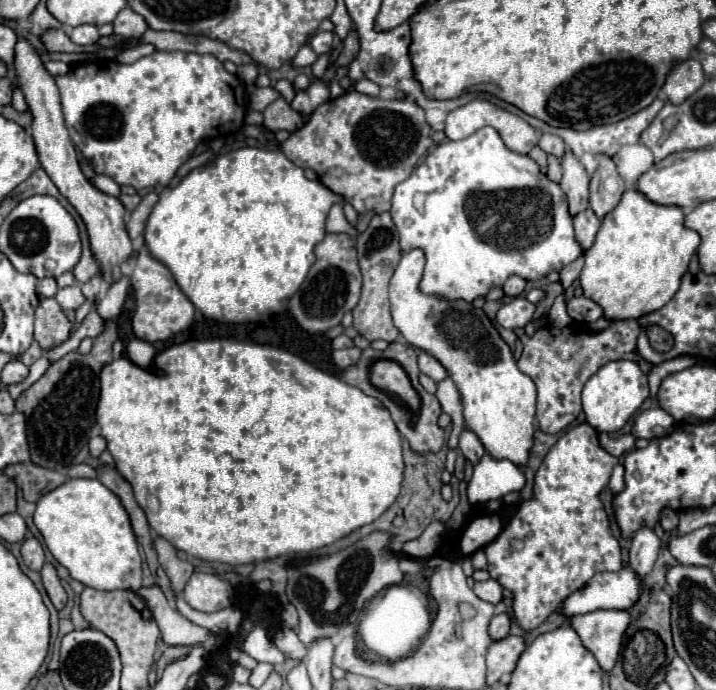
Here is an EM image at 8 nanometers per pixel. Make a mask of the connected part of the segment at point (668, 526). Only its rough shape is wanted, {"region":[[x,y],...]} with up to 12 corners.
{"region":[[664,509],[660,525],[672,533],[678,527],[678,513]]}

